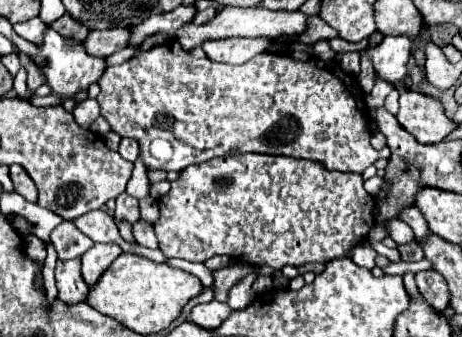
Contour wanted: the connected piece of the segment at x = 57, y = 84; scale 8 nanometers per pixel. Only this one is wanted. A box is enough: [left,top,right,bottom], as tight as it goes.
[29,27,107,99]

